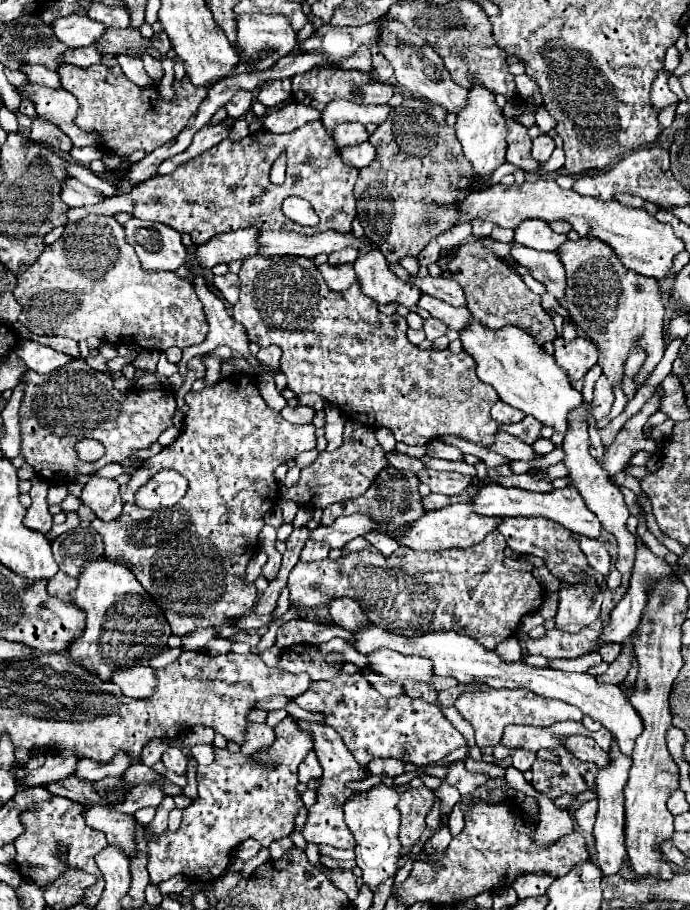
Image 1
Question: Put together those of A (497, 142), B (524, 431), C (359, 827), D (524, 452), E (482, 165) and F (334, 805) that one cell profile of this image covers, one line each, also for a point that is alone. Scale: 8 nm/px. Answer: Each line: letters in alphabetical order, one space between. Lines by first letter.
A E
B
C
D
F

